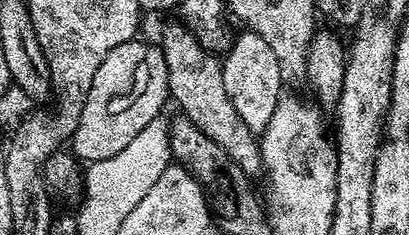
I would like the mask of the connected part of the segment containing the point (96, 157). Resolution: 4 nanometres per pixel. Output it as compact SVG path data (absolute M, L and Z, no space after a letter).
M136 37L117 45L117 49L109 49L97 73L93 73L89 97L85 97L79 124L69 140L76 159L88 159L91 165L97 165L101 160L113 157L113 153L121 153L149 121L160 118L162 111L159 110L169 103L163 48L142 43L141 39Z

